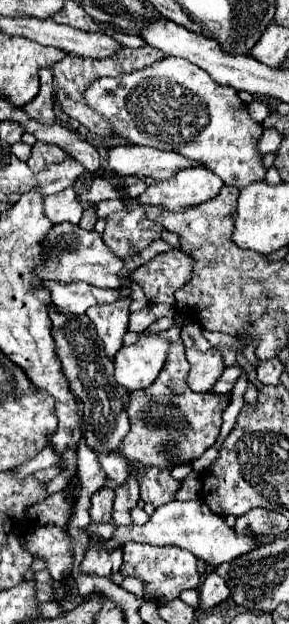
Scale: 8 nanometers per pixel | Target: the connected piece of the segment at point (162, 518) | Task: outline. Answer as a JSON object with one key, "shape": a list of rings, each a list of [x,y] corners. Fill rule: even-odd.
{"shape":[[[171,501],[155,509],[153,517],[145,525],[121,525],[115,527],[111,539],[103,539],[101,547],[105,549],[121,549],[121,545],[137,541],[149,545],[177,545],[191,551],[197,559],[203,559],[207,565],[221,565],[237,559],[239,555],[251,551],[255,547],[253,537],[237,537],[231,527],[227,527],[223,517],[217,517],[203,501]]]}

